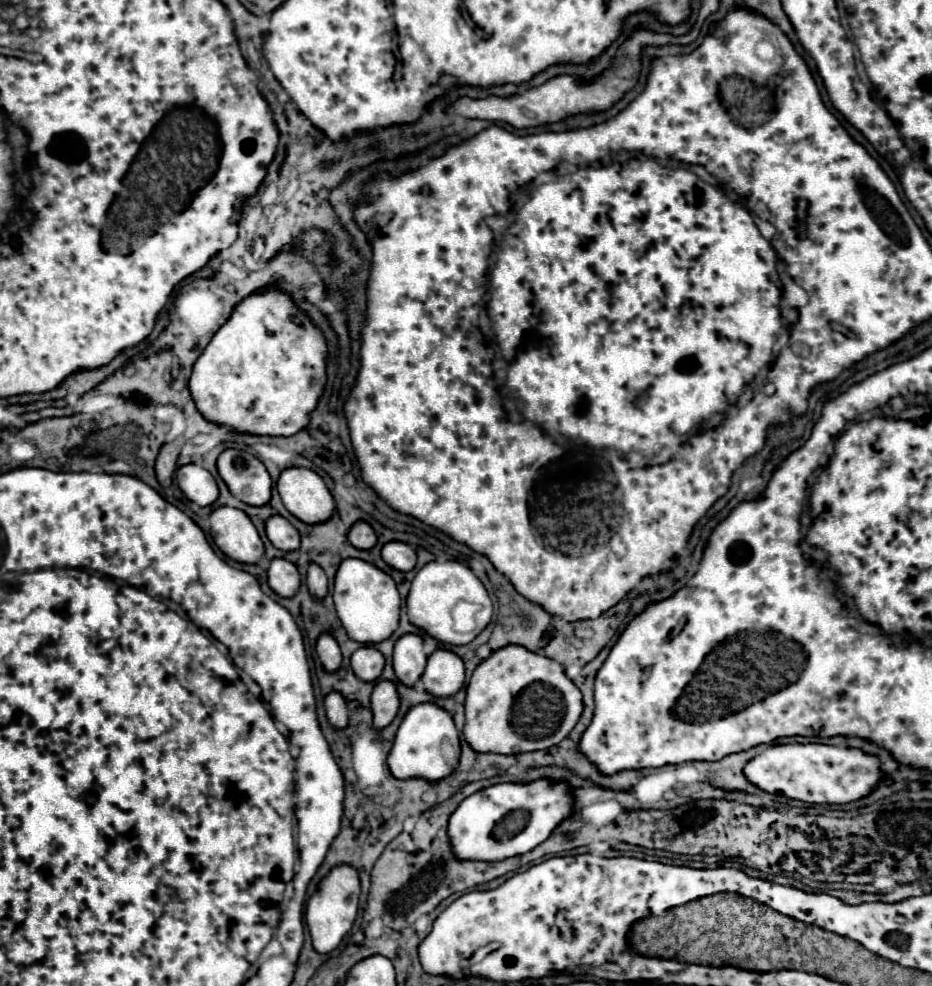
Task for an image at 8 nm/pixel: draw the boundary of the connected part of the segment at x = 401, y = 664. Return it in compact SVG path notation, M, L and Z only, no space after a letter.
M403 634L395 642L395 652L393 652L393 668L397 678L413 686L421 678L425 670L427 656L423 652L423 638L419 634Z

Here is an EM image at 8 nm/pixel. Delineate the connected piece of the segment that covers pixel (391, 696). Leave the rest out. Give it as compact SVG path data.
M379 680L371 694L371 710L375 728L385 728L399 710L399 694L391 680Z

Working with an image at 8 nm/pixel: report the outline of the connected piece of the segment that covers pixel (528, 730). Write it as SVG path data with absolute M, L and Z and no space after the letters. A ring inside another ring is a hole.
M505 646L485 658L473 672L467 684L465 698L465 728L463 734L473 750L497 752L497 754L521 754L533 750L545 750L559 744L579 722L583 712L583 696L579 688L565 676L563 666L557 666L551 658L541 658L525 650L525 646Z

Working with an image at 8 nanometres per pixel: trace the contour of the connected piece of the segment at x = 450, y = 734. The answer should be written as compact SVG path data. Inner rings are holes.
M423 702L411 706L403 718L387 764L395 778L427 778L437 782L457 768L459 752L459 732L449 712L433 702Z

